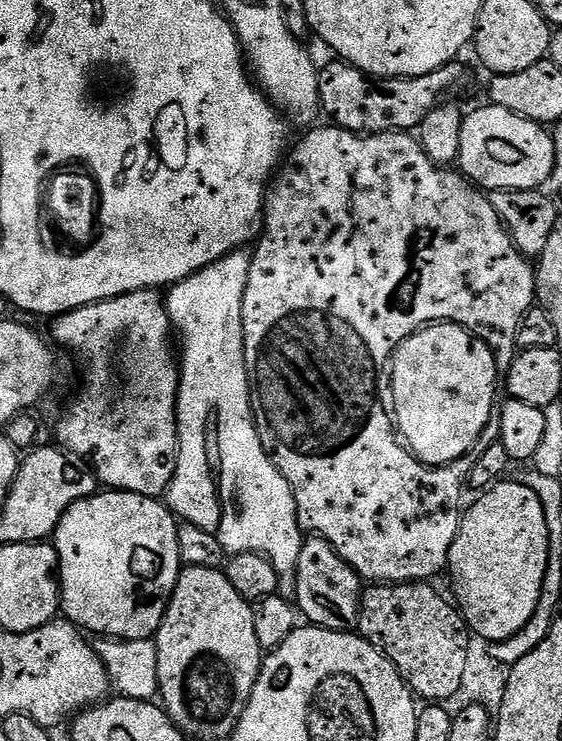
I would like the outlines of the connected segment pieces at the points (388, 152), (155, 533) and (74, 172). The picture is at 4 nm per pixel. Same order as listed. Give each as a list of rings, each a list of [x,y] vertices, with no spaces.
[[[335,126],[327,127],[308,130],[313,132],[306,133],[297,142],[296,149],[287,153],[264,193],[262,231],[254,244],[256,252],[251,253],[252,265],[242,302],[244,353],[248,385],[252,391],[252,413],[256,415],[256,429],[266,454],[284,475],[286,482],[290,482],[301,532],[321,536],[332,543],[337,554],[365,581],[386,584],[428,582],[433,579],[431,576],[447,569],[450,546],[460,529],[460,495],[466,492],[468,475],[470,470],[474,470],[476,457],[486,454],[488,447],[494,446],[500,439],[500,409],[494,407],[490,410],[490,422],[486,422],[484,433],[472,447],[471,454],[449,464],[429,466],[416,459],[403,443],[398,442],[398,429],[393,417],[385,401],[384,404],[380,401],[380,371],[383,368],[385,371],[391,365],[396,348],[403,340],[430,324],[447,322],[475,330],[496,355],[497,369],[507,374],[518,355],[516,339],[519,328],[537,303],[536,269],[514,246],[487,195],[459,171],[433,162],[422,150],[415,135],[407,132],[361,134]]]
[[[97,491],[94,496],[87,496],[85,500],[74,502],[70,506],[70,510],[66,510],[66,514],[62,514],[54,533],[54,547],[60,559],[58,569],[60,606],[63,615],[71,620],[77,628],[85,633],[97,632],[95,635],[100,638],[108,637],[114,640],[151,640],[155,637],[156,631],[160,629],[160,623],[164,620],[164,613],[168,610],[168,601],[172,598],[172,592],[176,589],[176,583],[182,571],[178,554],[178,520],[167,503],[161,502],[155,496],[143,496],[133,492]]]
[[[70,158],[61,164],[47,167],[41,172],[38,182],[38,205],[36,208],[37,221],[34,226],[39,226],[42,222],[42,232],[40,237],[40,245],[42,251],[50,254],[54,258],[78,258],[79,255],[90,251],[90,230],[92,230],[92,198],[94,198],[94,190],[96,196],[104,193],[104,182],[98,178],[92,163],[89,159]]]

